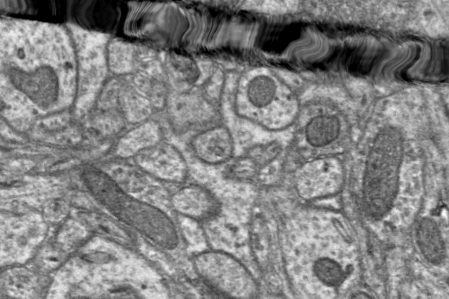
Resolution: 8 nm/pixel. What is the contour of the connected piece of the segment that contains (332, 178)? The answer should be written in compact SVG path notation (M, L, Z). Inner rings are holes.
M339 156L307 160L294 173L294 191L302 202L308 203L317 198L340 194L344 178Z

